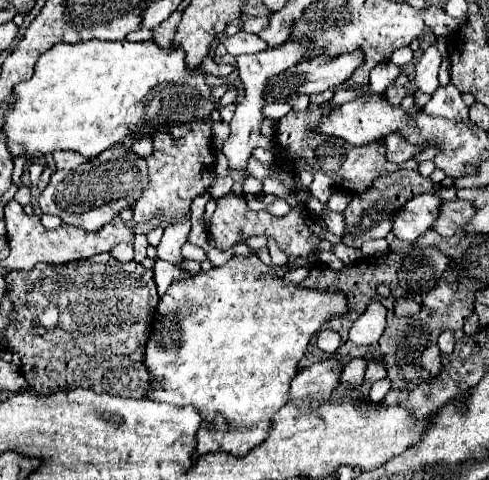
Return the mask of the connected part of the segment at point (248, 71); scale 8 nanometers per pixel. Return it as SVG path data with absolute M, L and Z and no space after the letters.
M290 39L286 41L284 45L280 47L274 47L272 51L262 51L262 53L254 53L254 55L238 55L236 57L236 63L238 63L238 75L240 75L240 81L244 85L244 99L238 103L236 107L236 113L230 121L230 137L228 141L224 143L224 155L228 157L228 163L230 167L234 167L234 173L230 175L234 181L242 183L244 181L244 175L240 173L242 169L246 169L246 161L252 153L254 147L258 145L270 145L270 149L274 147L274 139L272 137L264 137L260 133L260 125L264 121L264 115L262 115L262 107L264 107L264 87L266 87L266 81L286 69L290 69L292 65L296 65L298 61L302 61L306 57L306 49L310 49L310 41L306 39Z

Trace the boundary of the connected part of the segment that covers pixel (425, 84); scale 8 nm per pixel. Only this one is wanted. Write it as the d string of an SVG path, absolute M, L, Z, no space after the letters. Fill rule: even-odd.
M448 37L436 39L418 59L414 81L422 93L434 93L438 89L438 67L448 57Z

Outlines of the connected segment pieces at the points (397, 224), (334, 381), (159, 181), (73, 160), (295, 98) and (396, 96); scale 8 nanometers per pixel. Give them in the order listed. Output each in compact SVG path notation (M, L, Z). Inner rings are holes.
M424 193L414 197L396 213L392 233L404 241L416 241L424 231L432 229L440 207L442 199L436 193Z
M330 357L320 363L314 363L308 369L302 369L290 385L290 403L304 397L312 397L312 401L316 403L322 401L330 393L330 389L338 385L342 367L342 359Z
M200 121L200 123L192 125L188 135L182 137L178 143L174 143L170 135L160 133L160 131L156 131L152 135L152 139L154 139L154 153L152 153L152 157L146 159L148 161L148 171L150 171L150 185L144 189L142 197L132 207L136 223L148 221L152 217L176 217L176 219L186 217L188 211L190 211L192 199L206 193L208 187L214 181L214 159L216 157L214 157L214 149L212 149L212 125L210 123Z
M54 151L52 153L56 169L75 169L78 165L86 163L88 159L73 151Z
M296 93L296 95L291 95L289 97L288 103L294 111L306 111L306 109L308 109L310 99L308 95Z
M400 73L398 79L390 85L390 89L386 91L386 99L390 101L390 105L400 105L400 101L404 99L404 95L408 95L410 91L410 79L406 73Z

